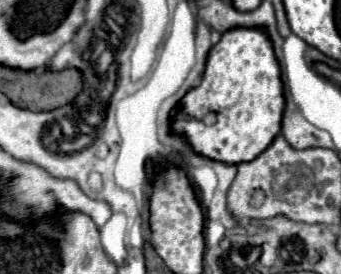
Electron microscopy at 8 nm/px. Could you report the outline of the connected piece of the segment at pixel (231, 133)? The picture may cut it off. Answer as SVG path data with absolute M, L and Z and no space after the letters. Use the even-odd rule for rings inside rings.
M231 29L211 47L203 79L197 87L189 89L179 103L179 123L171 127L171 133L185 137L195 155L225 165L239 165L253 161L269 147L273 137L281 131L283 107L279 63L267 33L263 29ZM207 113L217 115L213 125L203 123Z

